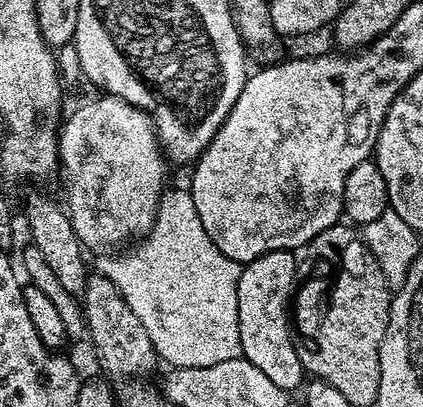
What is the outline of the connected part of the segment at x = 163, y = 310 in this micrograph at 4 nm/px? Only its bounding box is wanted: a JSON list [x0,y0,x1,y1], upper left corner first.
[96,190,242,367]

